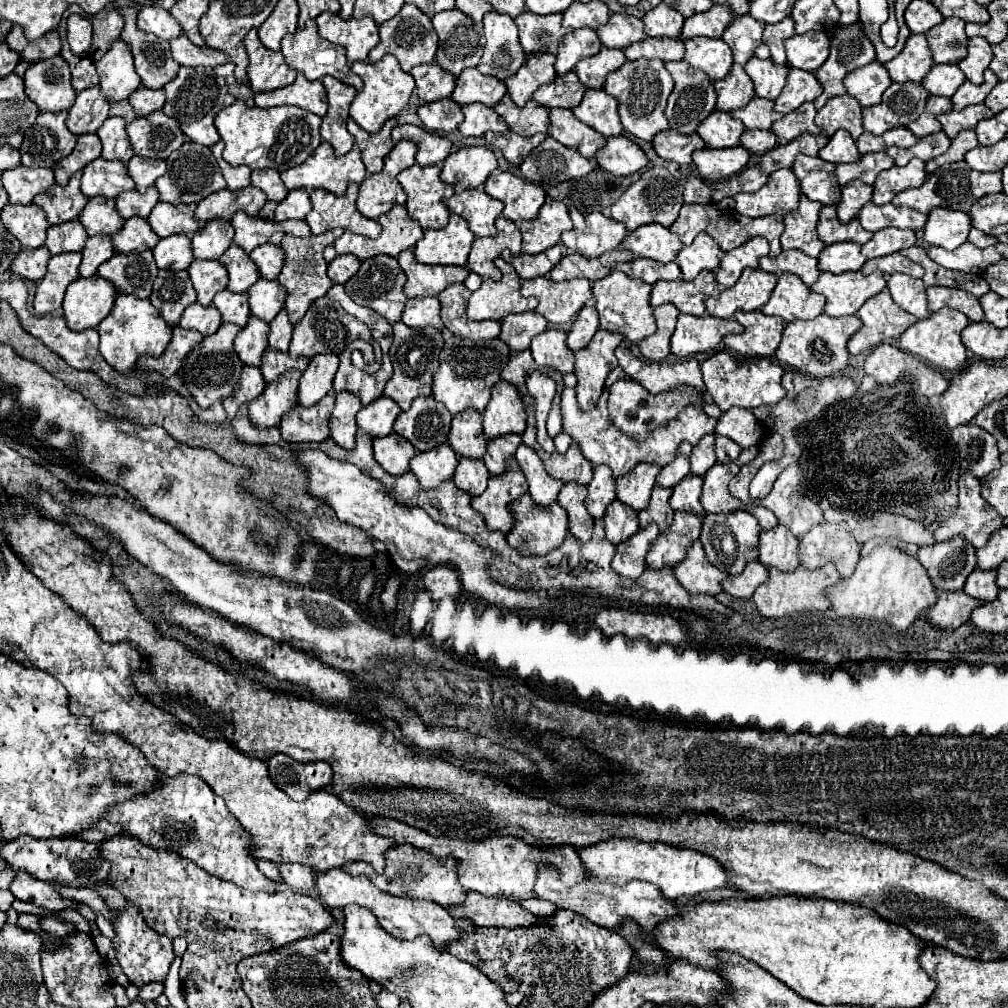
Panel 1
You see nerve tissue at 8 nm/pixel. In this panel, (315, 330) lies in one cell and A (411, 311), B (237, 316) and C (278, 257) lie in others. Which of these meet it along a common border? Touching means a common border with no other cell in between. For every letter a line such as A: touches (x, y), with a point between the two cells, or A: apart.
A: apart
B: apart
C: apart

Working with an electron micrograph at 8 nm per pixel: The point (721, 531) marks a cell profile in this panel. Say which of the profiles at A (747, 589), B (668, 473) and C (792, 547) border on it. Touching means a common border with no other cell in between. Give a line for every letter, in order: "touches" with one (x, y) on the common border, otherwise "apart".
A: touches (744, 568)
B: apart
C: touches (758, 544)

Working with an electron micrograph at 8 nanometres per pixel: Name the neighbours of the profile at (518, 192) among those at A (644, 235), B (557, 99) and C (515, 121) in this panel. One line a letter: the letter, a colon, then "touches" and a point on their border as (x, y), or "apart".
A: apart
B: apart
C: apart

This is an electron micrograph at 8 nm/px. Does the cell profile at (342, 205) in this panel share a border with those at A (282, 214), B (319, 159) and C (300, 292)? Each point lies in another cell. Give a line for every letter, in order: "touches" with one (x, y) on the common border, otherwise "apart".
A: touches (310, 203)
B: touches (335, 193)
C: touches (328, 230)

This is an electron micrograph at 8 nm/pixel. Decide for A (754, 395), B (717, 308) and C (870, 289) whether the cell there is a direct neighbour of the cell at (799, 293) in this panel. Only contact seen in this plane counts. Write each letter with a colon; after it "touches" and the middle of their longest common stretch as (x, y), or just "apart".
A: apart
B: touches (771, 291)
C: touches (822, 295)

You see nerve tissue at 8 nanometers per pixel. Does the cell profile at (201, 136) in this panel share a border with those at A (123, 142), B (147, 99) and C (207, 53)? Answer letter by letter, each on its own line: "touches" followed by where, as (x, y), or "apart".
A: apart
B: touches (165, 98)
C: touches (197, 65)

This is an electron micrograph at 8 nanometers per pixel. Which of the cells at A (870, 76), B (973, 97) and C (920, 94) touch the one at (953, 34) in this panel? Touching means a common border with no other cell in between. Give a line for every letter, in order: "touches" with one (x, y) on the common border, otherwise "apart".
A: apart
B: apart
C: apart

